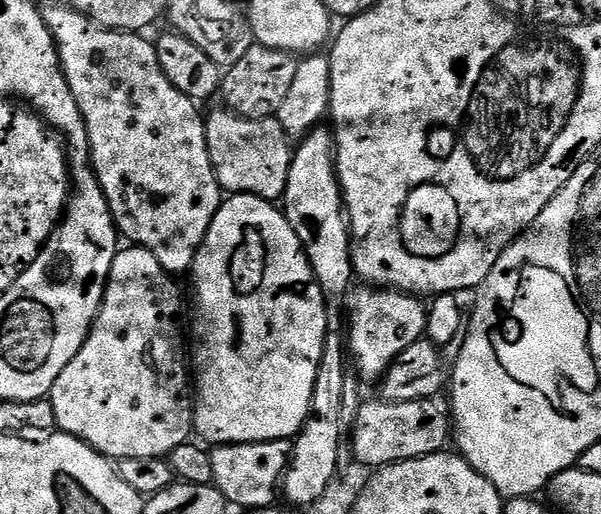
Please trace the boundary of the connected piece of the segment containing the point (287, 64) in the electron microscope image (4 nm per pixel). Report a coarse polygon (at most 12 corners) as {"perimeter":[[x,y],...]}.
{"perimeter":[[253,44],[223,71],[219,97],[233,114],[282,108],[297,55]]}

